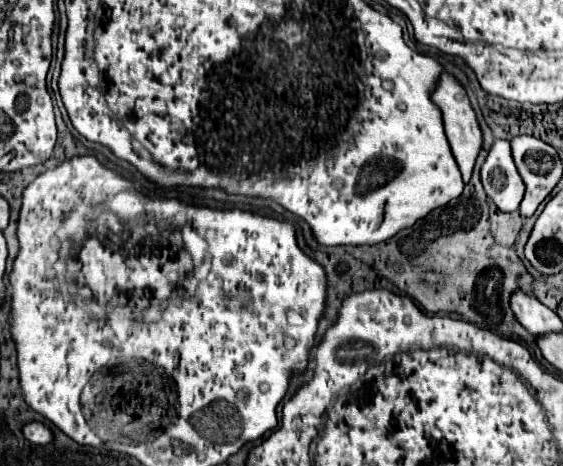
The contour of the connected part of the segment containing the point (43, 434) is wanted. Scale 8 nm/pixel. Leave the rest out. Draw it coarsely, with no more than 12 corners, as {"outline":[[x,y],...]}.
{"outline":[[41,422],[23,426],[23,436],[33,444],[47,444],[51,430]]}

